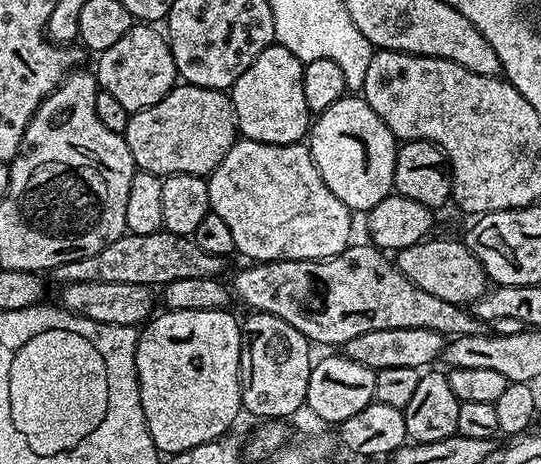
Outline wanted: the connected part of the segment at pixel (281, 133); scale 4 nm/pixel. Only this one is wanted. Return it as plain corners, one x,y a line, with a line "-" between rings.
280,43
269,44
240,74
228,95
234,102
238,131
247,140
265,144
297,144
312,127
312,114
304,102
304,65
292,50

